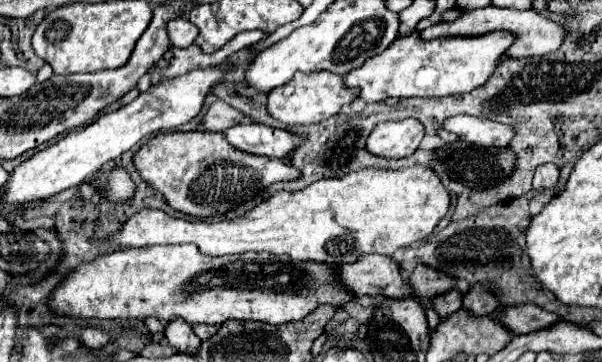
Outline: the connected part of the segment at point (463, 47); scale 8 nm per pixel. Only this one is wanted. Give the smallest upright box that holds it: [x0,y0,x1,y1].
[344,31,512,103]

